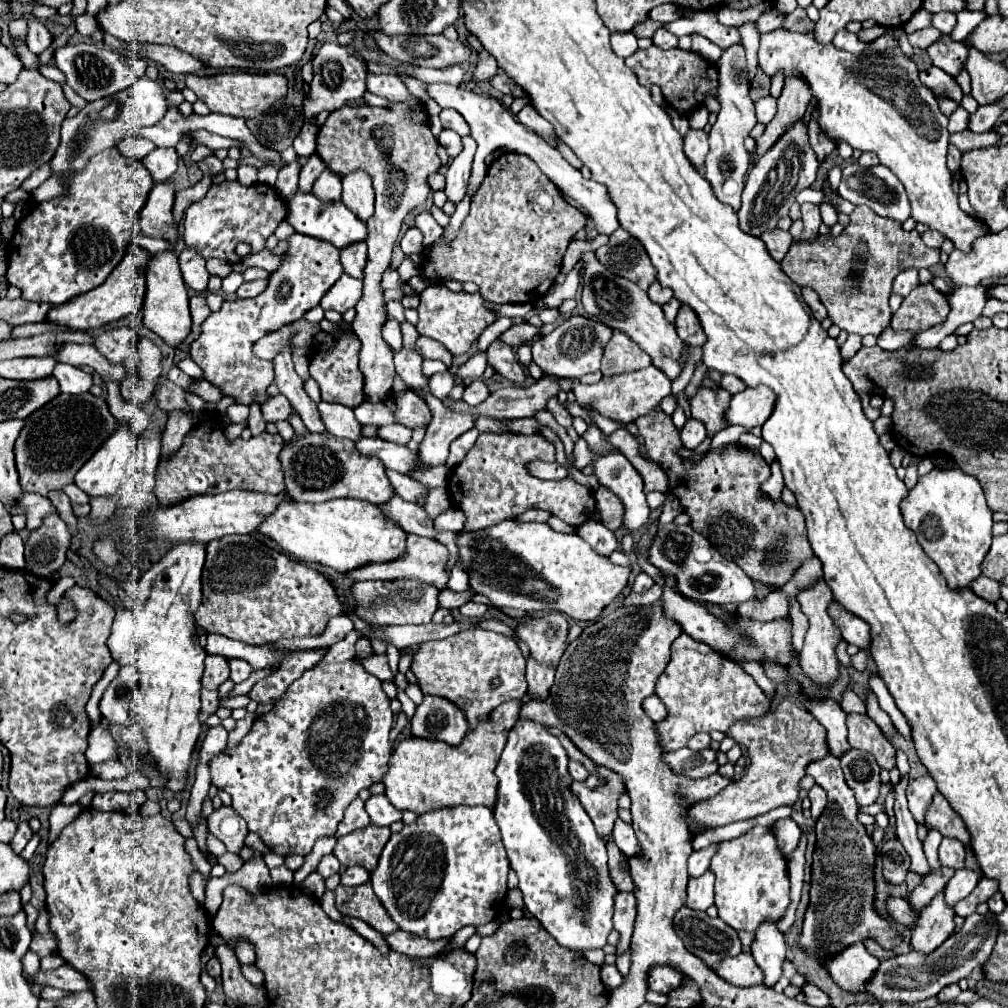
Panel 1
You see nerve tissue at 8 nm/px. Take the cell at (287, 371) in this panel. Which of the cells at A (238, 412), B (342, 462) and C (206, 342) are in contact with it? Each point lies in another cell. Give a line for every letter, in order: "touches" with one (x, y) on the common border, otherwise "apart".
A: apart
B: touches (315, 432)
C: touches (273, 371)

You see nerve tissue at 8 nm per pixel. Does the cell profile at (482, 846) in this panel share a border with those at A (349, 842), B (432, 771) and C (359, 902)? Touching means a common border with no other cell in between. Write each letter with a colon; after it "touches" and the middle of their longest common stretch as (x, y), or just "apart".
A: touches (380, 853)
B: touches (456, 804)
C: touches (383, 906)

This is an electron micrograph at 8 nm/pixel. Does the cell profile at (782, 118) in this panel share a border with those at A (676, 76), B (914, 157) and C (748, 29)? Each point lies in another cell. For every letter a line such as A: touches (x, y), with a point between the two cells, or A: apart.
A: apart
B: touches (805, 82)
C: apart

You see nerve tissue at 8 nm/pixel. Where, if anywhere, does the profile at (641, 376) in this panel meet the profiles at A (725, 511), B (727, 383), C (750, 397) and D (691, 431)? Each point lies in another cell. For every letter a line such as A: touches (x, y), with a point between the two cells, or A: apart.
A: touches (645, 413)
B: apart
C: apart
D: apart

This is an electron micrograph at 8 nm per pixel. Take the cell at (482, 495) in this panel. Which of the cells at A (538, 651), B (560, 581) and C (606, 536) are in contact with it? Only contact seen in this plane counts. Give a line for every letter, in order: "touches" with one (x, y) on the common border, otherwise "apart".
A: apart
B: touches (488, 526)
C: touches (586, 521)

